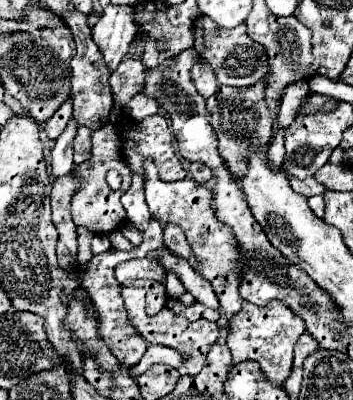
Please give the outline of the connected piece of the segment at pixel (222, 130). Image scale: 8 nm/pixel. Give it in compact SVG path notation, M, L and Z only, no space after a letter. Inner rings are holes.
M256 83L256 99L254 99L254 85L252 87L220 87L210 99L206 99L206 107L210 113L210 123L218 137L220 155L224 155L224 163L228 165L234 177L244 175L244 153L250 147L262 147L270 141L272 123L276 117L276 109L268 107L266 103L266 83Z

